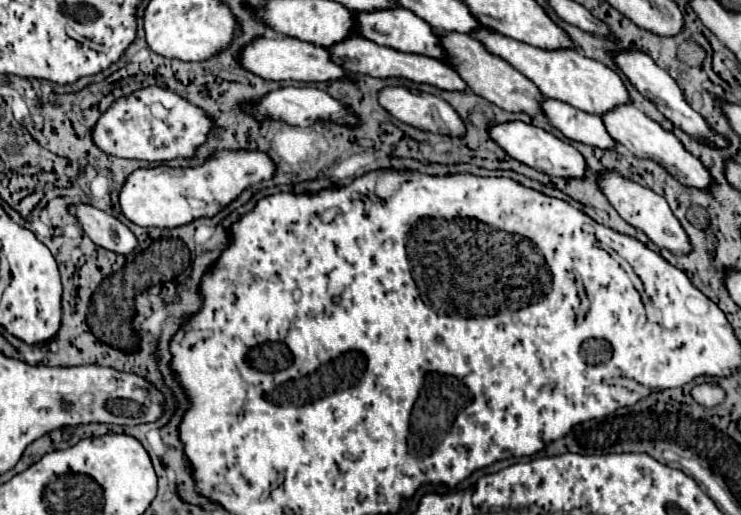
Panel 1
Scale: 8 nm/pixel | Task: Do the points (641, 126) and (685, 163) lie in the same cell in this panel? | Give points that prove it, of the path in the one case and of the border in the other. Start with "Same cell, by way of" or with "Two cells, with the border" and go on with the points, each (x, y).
Same cell, by way of (662, 141)

